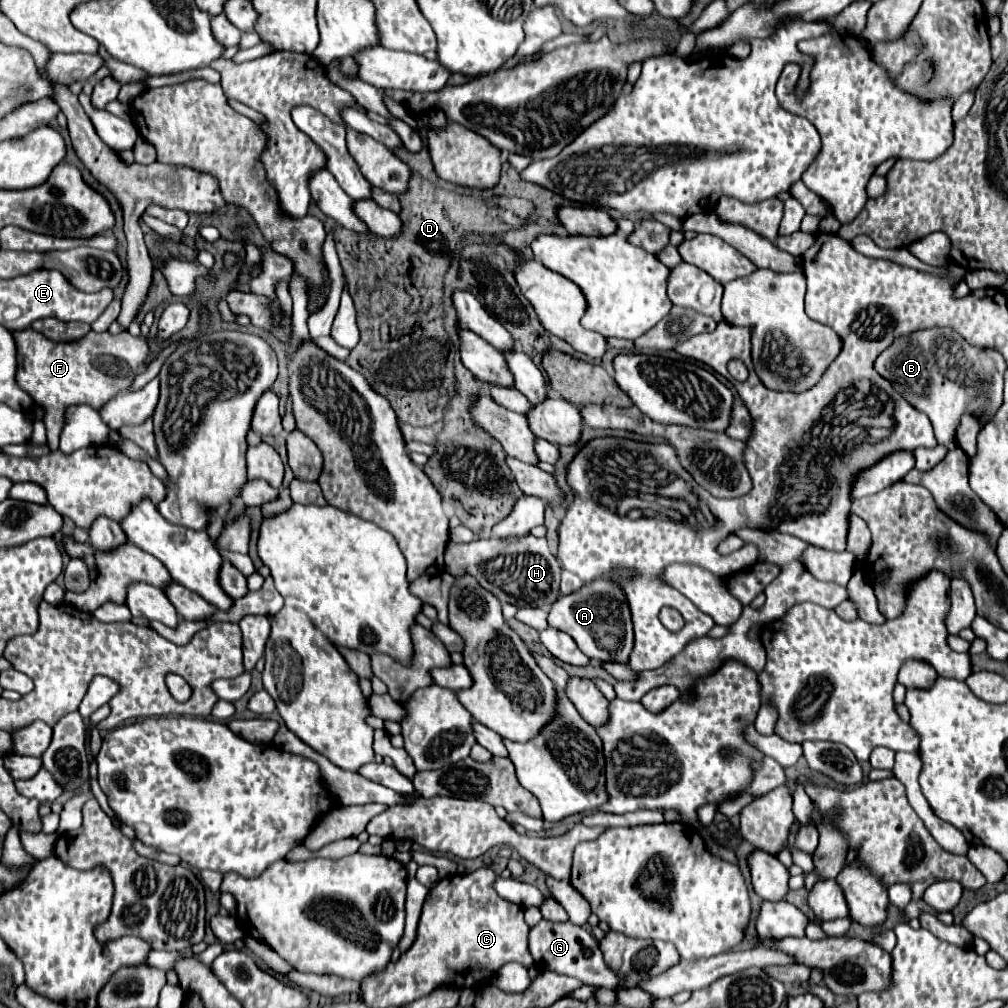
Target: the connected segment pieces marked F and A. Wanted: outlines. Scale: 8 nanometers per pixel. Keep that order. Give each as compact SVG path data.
M35 329L13 331L17 345L17 385L31 395L35 403L45 409L47 443L51 453L59 449L59 431L65 417L65 409L75 403L91 407L103 407L117 393L127 391L135 375L141 373L147 355L147 341L143 337L131 337L129 333L95 333L75 341L51 341Z
M617 573L599 577L583 585L579 591L559 597L551 605L547 623L549 627L571 635L577 647L595 661L629 661L629 653L633 649L633 623Z

